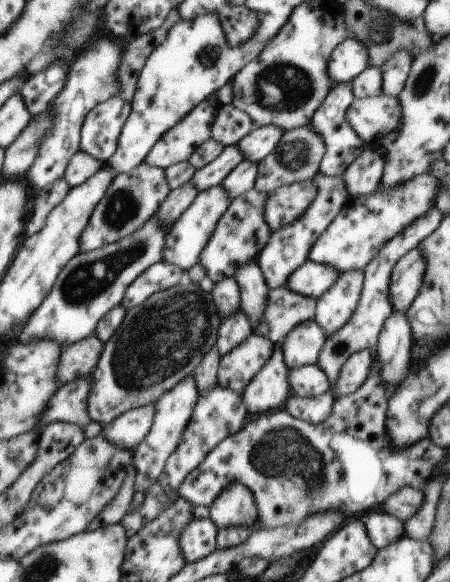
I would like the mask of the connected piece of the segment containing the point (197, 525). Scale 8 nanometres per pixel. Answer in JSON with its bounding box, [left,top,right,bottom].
[179,518,218,563]

